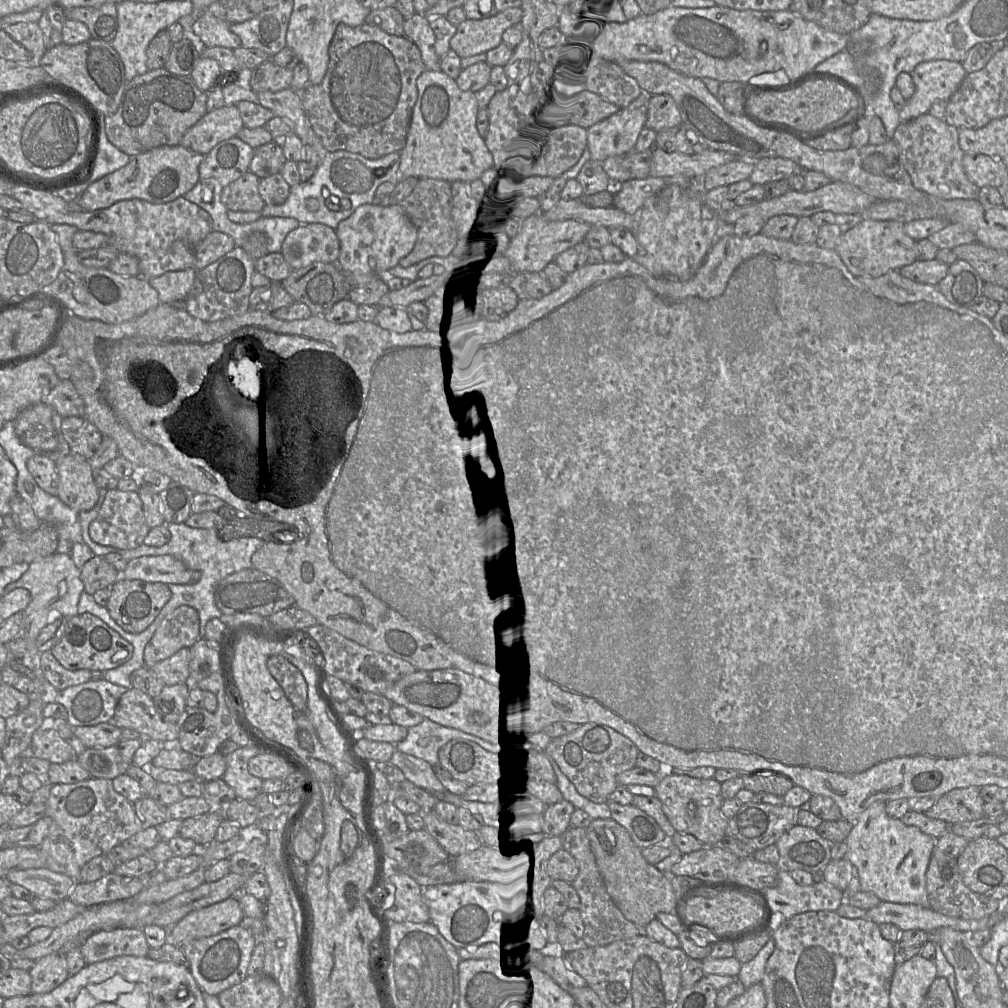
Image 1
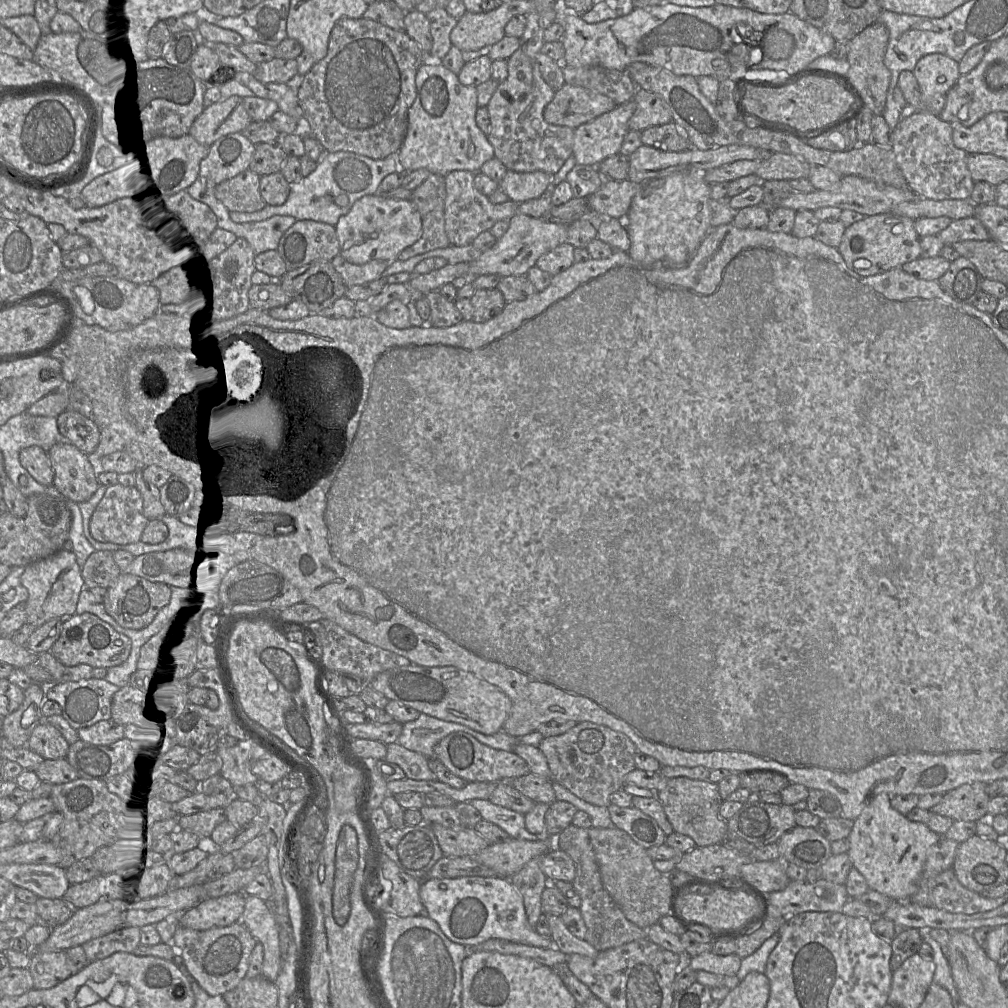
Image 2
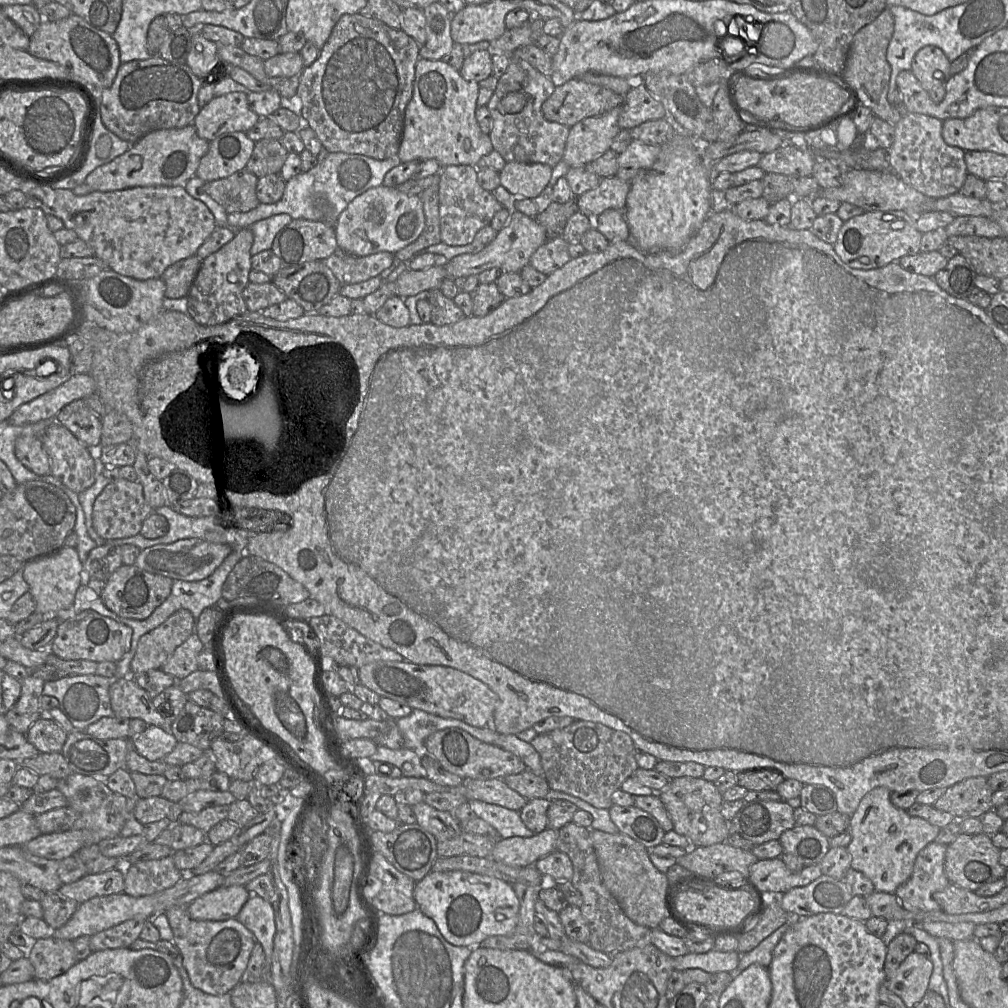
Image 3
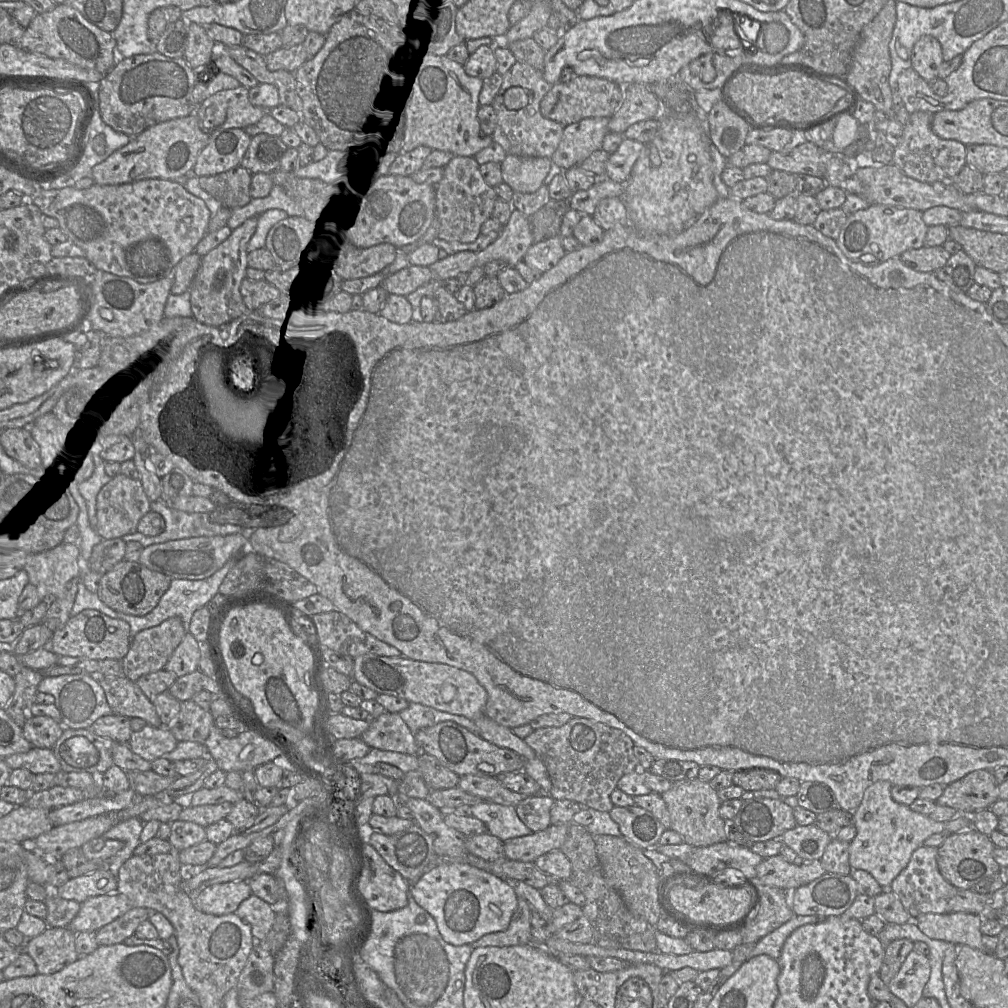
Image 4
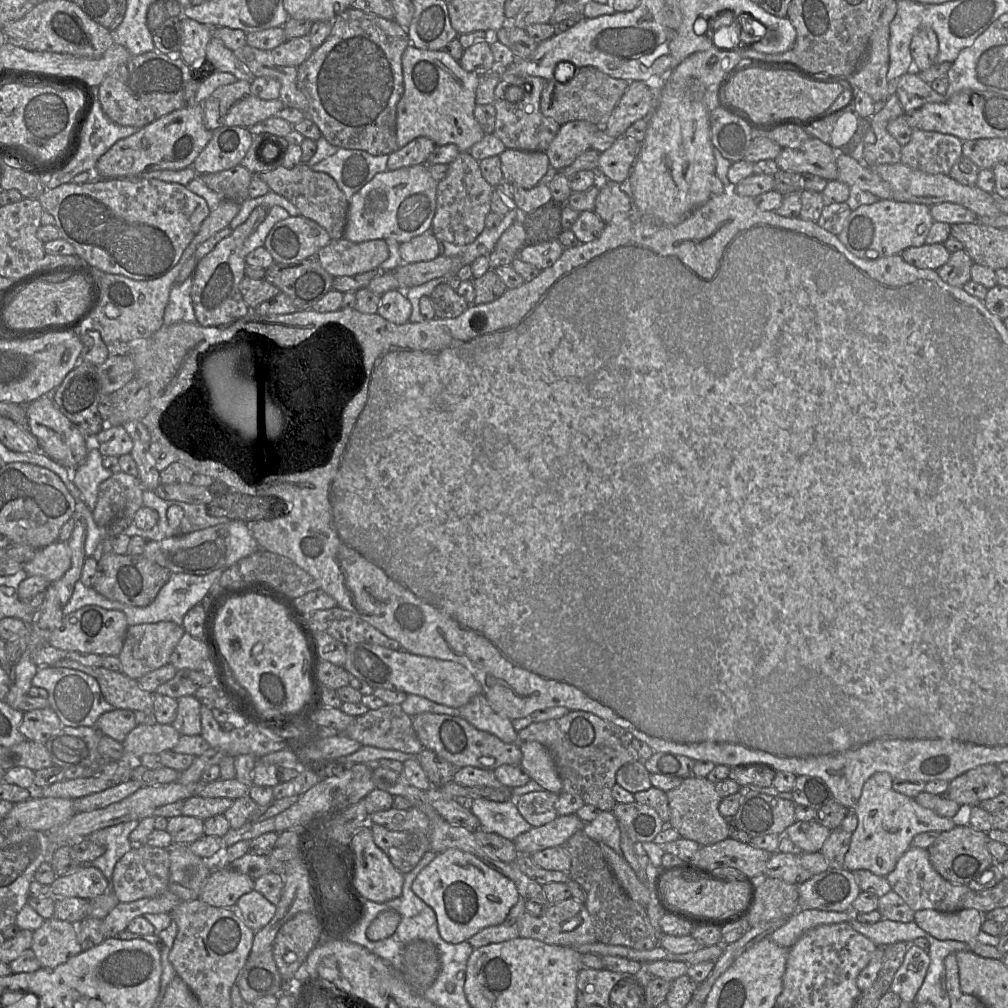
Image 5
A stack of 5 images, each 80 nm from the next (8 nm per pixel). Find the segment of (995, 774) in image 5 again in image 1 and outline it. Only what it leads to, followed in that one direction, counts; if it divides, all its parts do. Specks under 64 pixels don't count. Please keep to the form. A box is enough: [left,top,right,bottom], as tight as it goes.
[924,786,984,825]

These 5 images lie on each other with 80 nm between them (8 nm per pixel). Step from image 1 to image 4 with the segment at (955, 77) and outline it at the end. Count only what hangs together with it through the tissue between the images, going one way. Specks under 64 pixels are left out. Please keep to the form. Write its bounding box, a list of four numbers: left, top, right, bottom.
[911,36,944,83]

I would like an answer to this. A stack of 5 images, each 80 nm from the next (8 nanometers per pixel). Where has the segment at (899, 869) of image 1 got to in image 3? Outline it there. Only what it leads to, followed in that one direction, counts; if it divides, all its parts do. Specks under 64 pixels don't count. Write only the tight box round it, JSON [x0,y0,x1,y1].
[846,786,940,893]

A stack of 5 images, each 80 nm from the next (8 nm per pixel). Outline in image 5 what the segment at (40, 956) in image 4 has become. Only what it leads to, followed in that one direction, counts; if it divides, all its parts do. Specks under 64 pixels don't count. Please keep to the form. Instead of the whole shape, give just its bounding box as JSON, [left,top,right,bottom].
[31,917,82,968]

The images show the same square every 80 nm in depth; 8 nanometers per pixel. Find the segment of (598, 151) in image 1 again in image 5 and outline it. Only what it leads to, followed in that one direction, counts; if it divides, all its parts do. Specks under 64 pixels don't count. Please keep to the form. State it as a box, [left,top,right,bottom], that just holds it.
[546,120,600,170]

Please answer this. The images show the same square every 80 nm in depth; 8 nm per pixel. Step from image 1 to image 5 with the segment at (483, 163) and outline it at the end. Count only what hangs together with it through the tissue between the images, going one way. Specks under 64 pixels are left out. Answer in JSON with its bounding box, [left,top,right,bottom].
[397,44,485,152]

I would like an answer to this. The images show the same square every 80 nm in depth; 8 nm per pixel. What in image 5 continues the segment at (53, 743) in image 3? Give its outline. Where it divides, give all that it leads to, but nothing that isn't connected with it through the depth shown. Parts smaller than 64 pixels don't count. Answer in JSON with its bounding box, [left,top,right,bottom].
[19,708,62,744]

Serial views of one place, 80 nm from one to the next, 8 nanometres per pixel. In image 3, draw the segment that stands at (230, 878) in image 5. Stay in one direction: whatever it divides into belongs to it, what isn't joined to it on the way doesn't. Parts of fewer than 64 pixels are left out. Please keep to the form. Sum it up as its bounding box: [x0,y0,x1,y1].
[187,885,251,921]

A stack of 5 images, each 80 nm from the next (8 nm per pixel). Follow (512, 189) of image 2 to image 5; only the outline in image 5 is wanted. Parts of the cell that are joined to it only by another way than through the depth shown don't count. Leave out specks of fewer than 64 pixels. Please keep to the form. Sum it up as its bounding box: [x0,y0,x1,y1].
[500,148,550,189]

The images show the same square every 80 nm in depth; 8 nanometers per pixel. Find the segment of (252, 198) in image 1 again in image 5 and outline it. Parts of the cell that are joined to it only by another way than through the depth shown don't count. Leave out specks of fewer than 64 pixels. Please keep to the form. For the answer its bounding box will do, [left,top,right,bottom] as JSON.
[200,164,253,204]

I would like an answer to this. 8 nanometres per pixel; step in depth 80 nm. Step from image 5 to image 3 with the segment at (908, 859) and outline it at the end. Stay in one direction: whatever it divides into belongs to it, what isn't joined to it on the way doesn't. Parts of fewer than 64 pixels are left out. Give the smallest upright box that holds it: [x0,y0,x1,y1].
[895,841,950,912]

